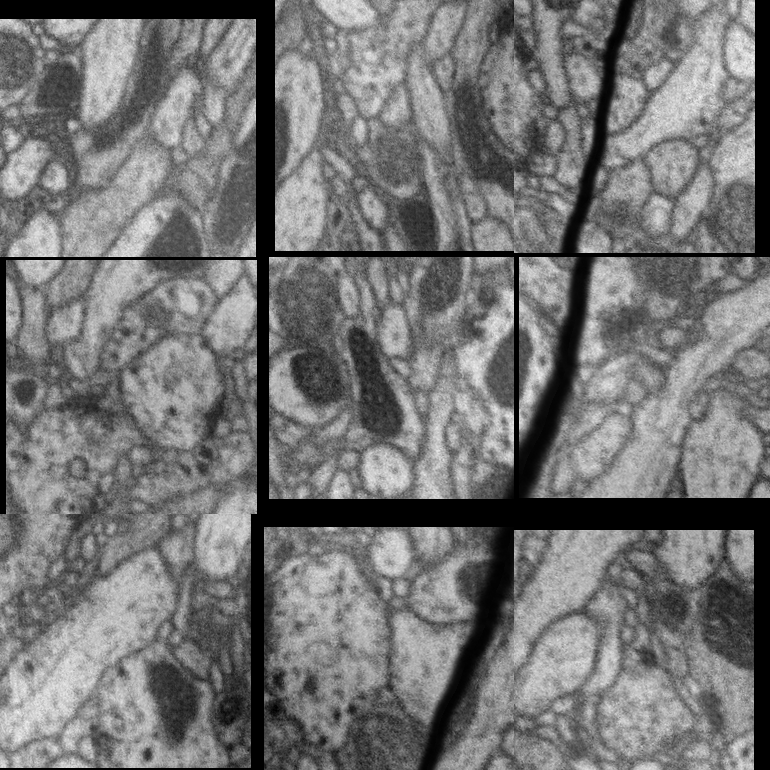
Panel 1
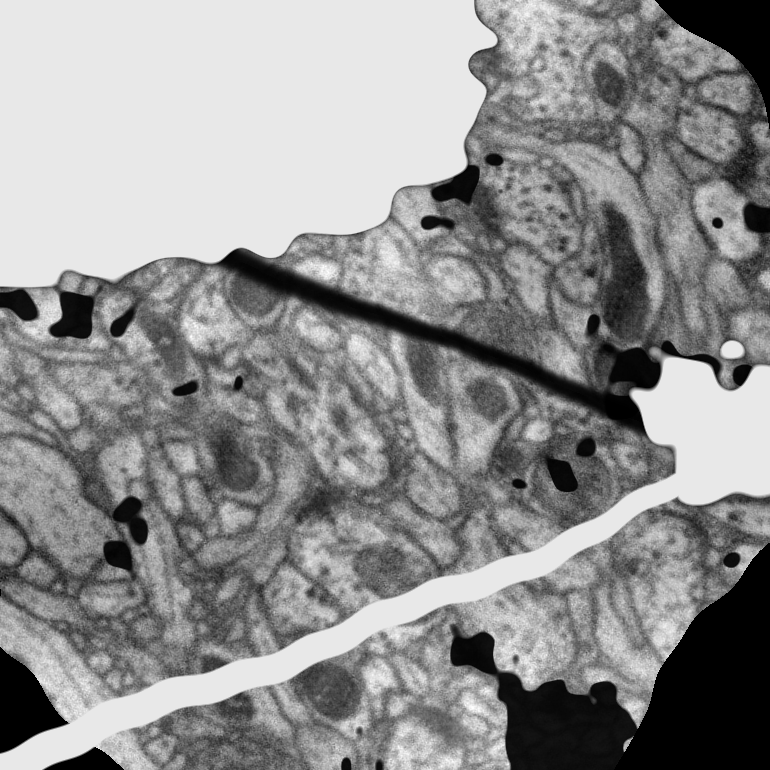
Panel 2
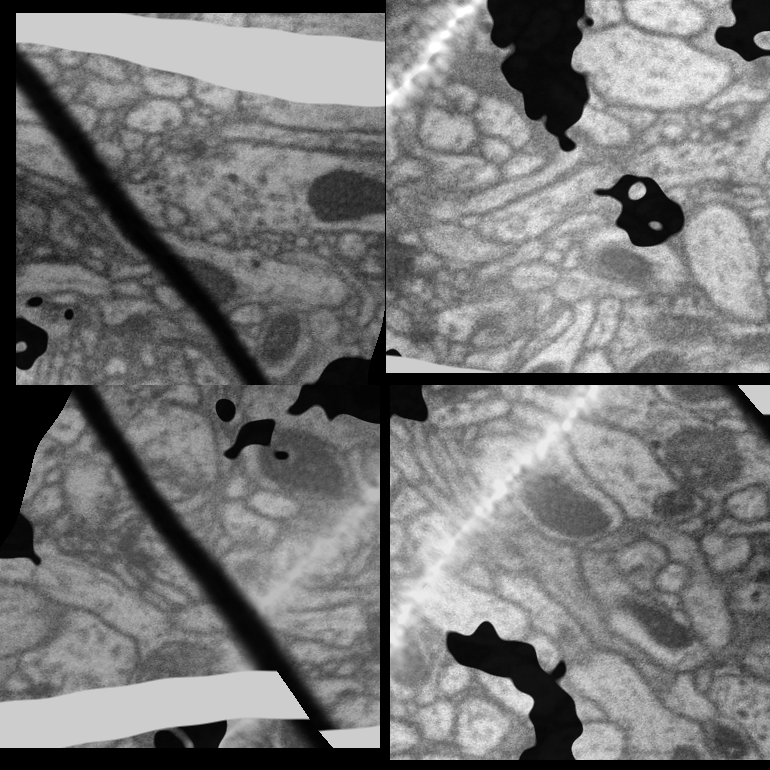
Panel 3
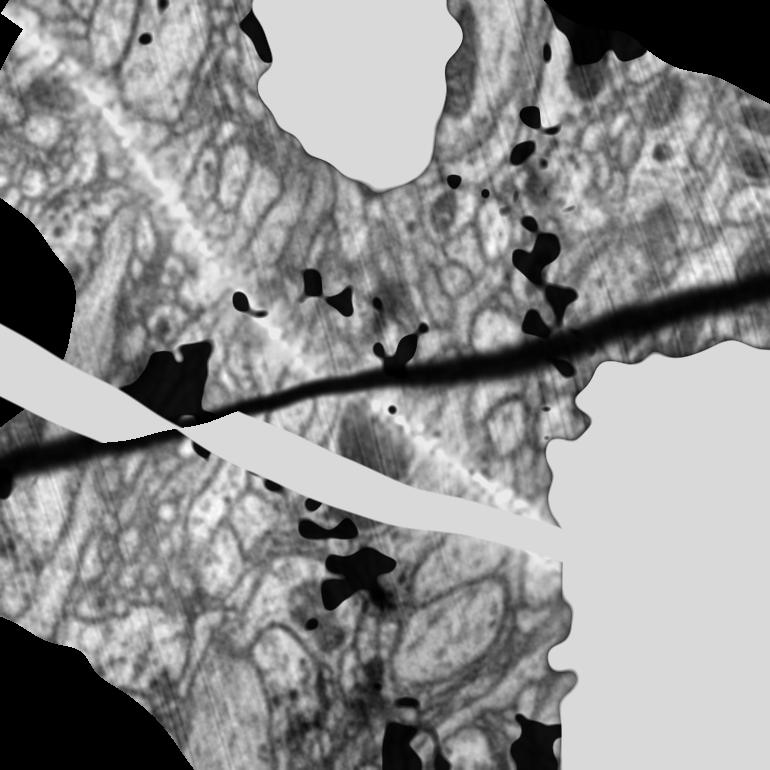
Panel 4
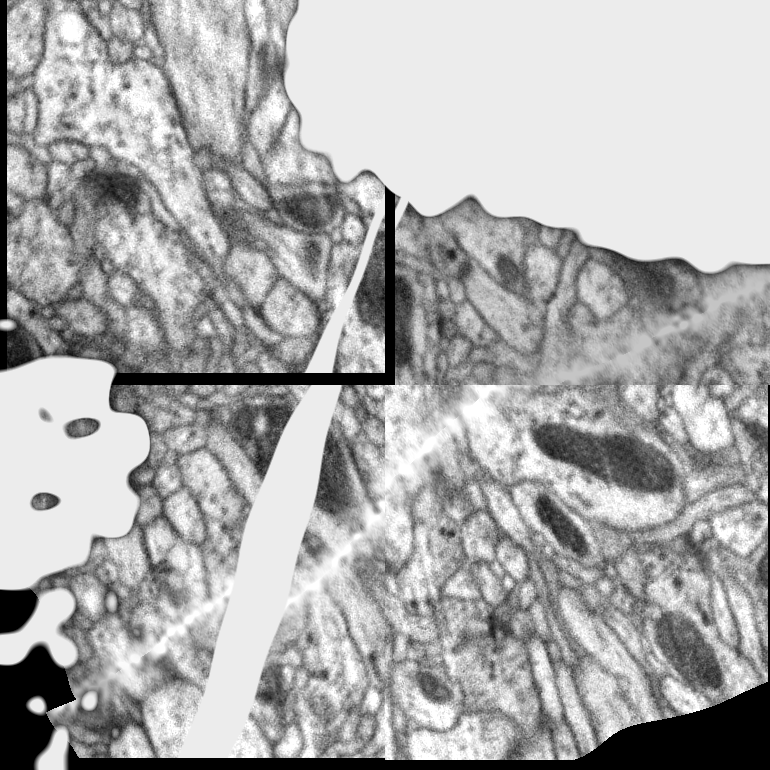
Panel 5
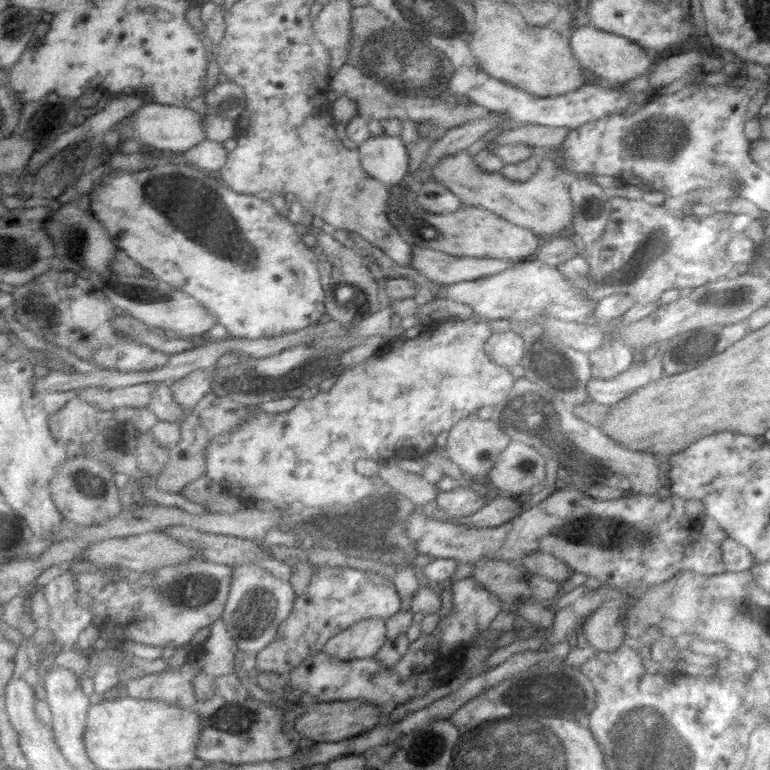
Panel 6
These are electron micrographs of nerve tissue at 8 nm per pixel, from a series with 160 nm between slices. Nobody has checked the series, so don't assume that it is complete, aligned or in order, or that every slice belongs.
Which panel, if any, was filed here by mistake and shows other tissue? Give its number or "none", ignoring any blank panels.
none

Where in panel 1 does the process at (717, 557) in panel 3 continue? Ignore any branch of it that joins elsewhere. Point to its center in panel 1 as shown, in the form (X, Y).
(235, 317)

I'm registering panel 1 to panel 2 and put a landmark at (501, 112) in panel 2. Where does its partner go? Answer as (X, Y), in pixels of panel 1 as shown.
(112, 474)

